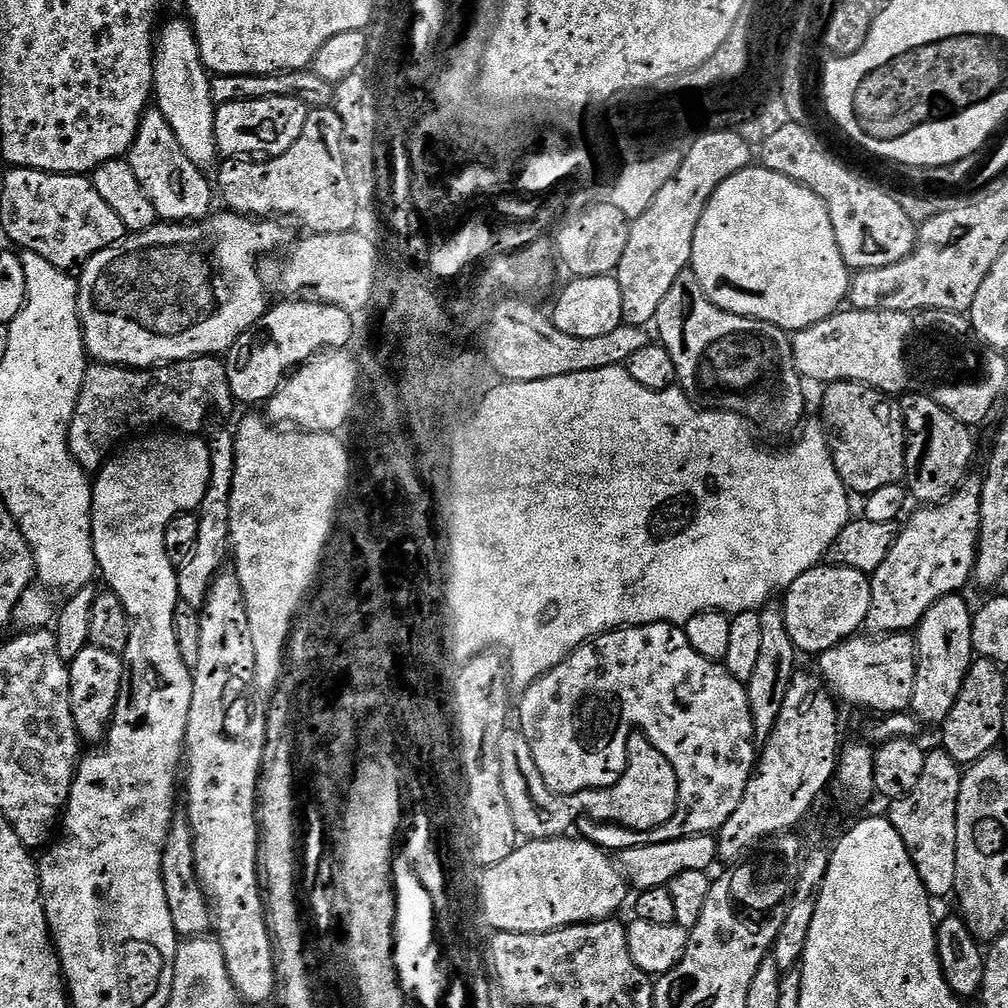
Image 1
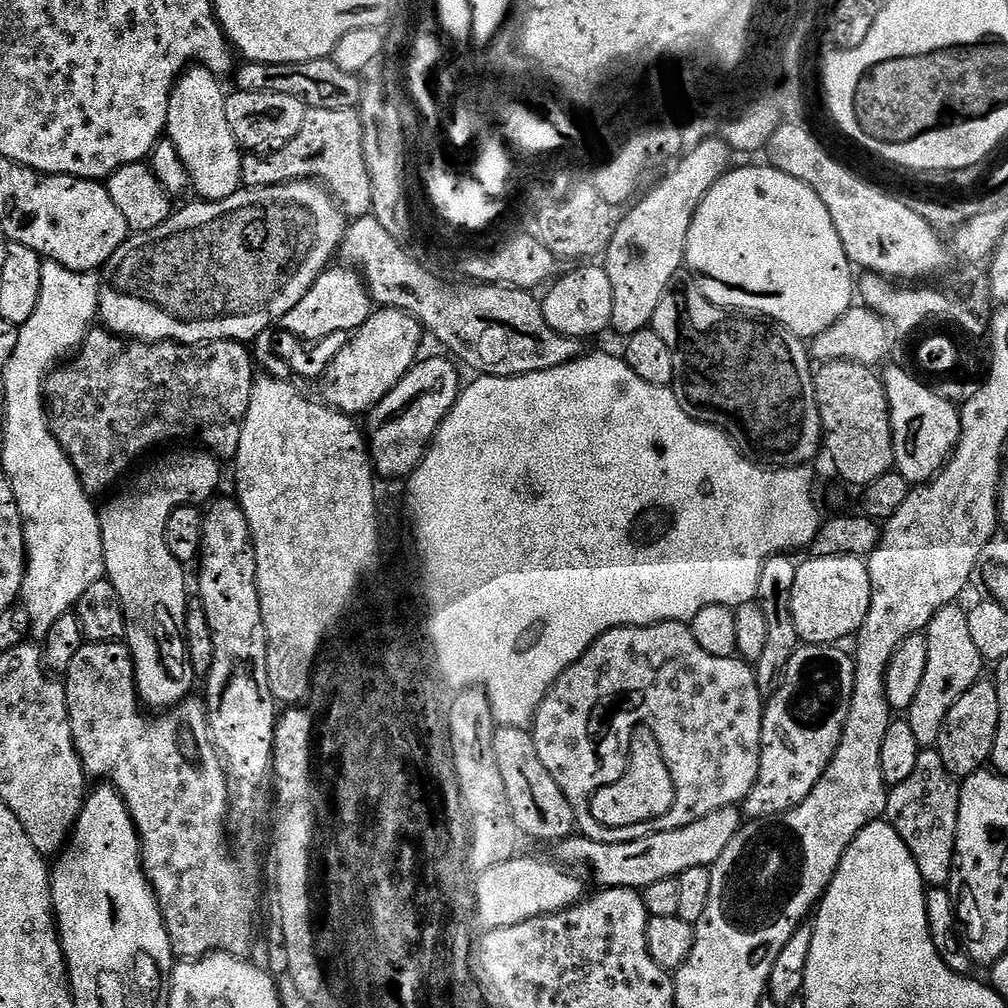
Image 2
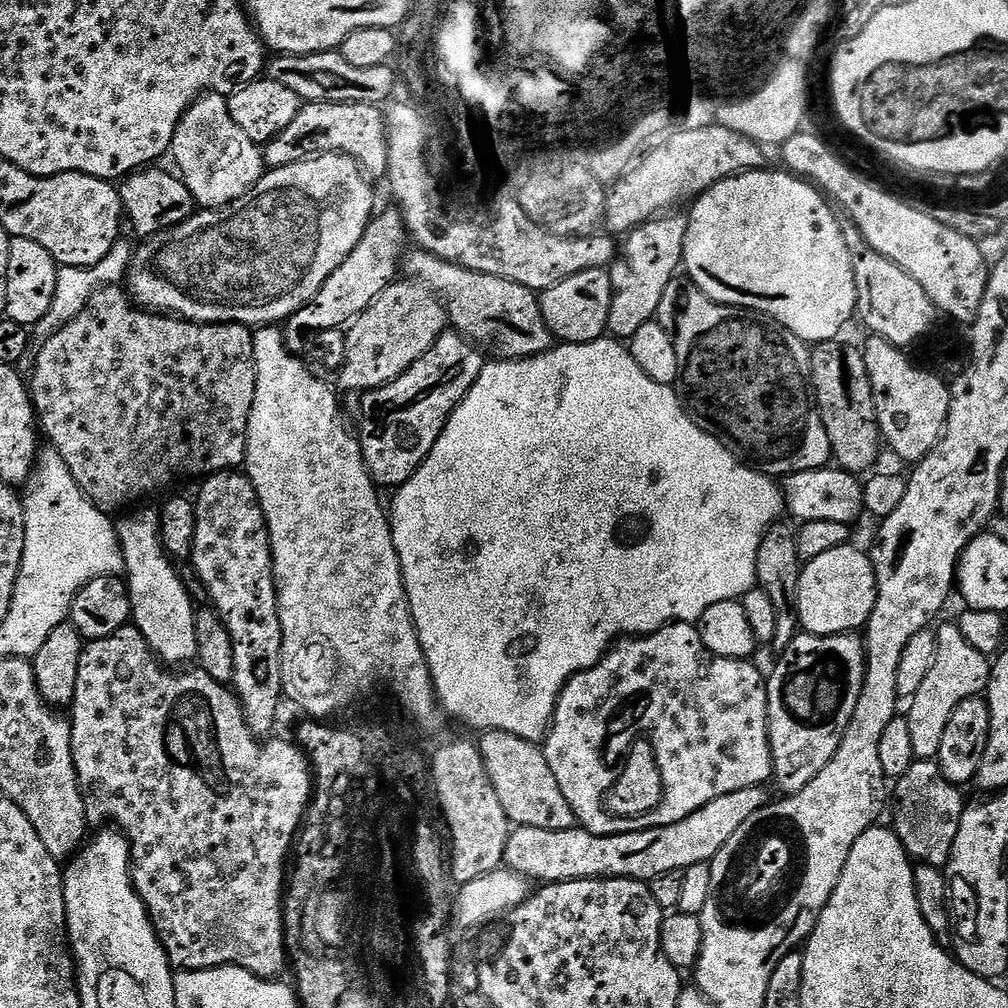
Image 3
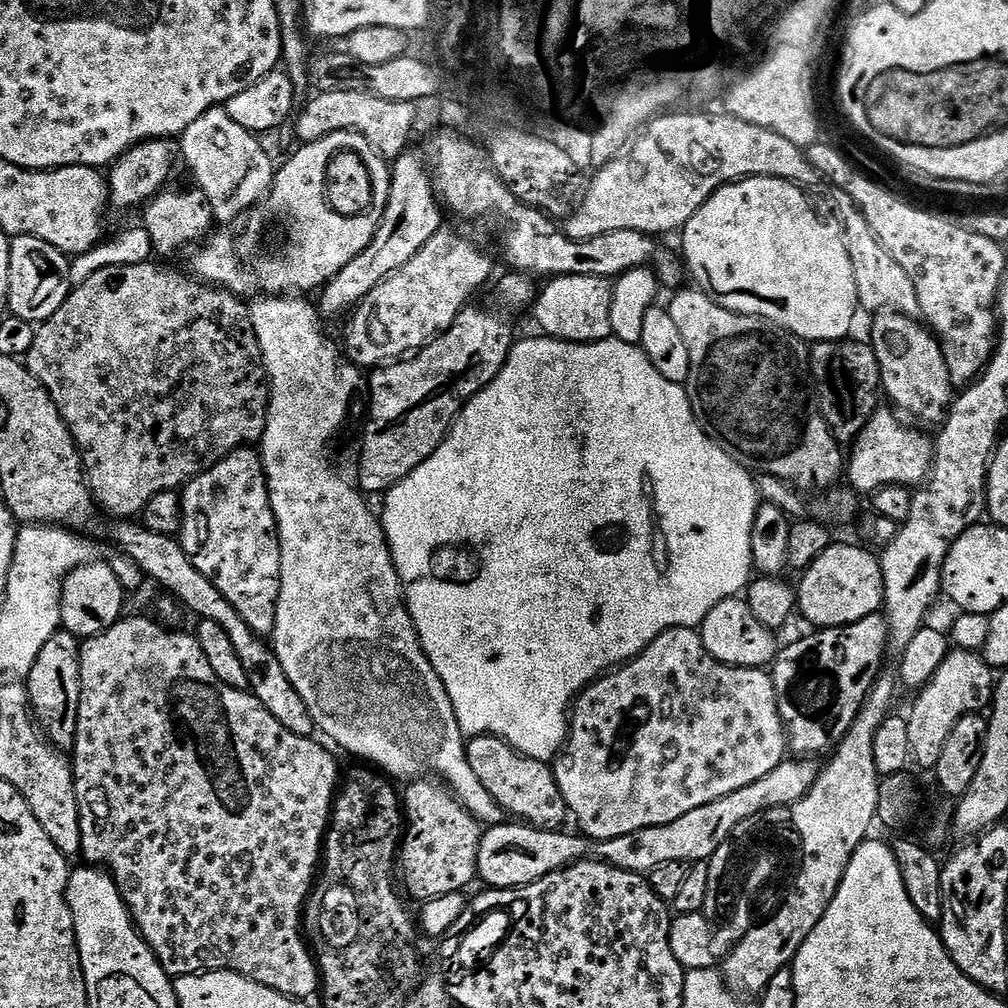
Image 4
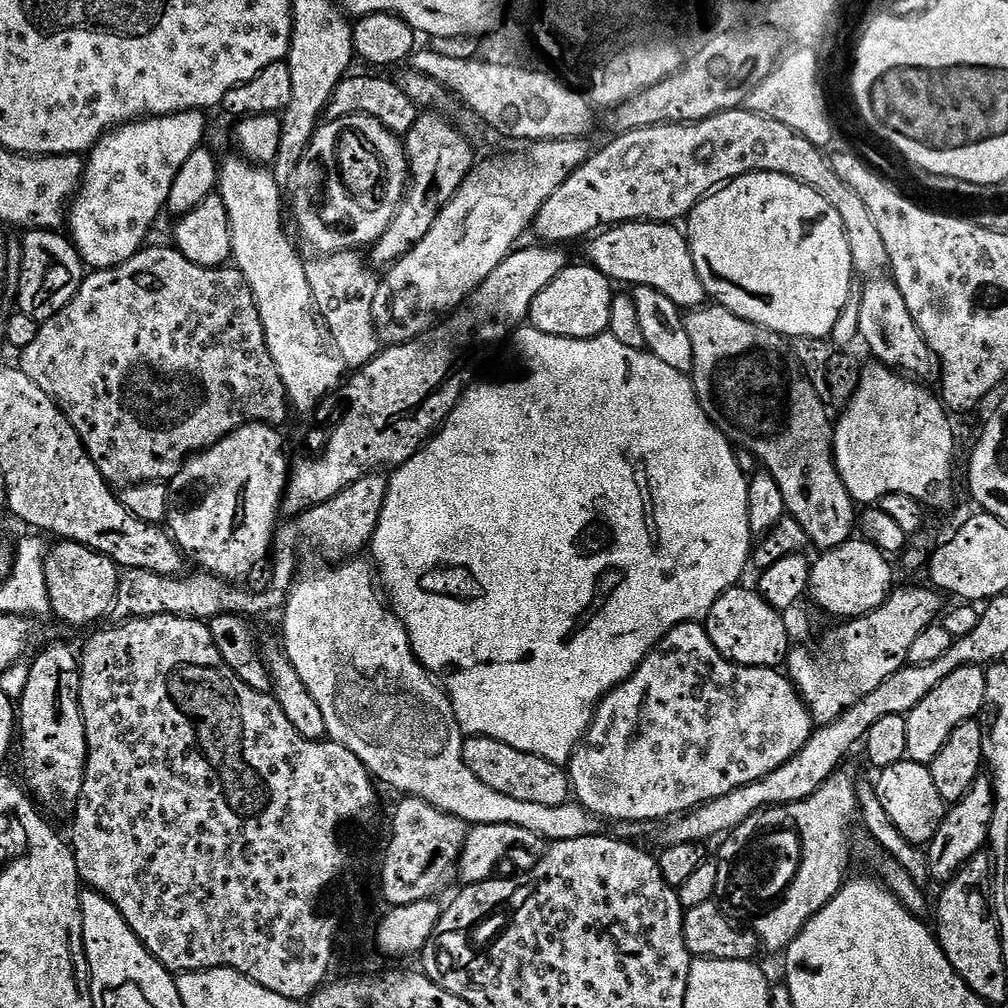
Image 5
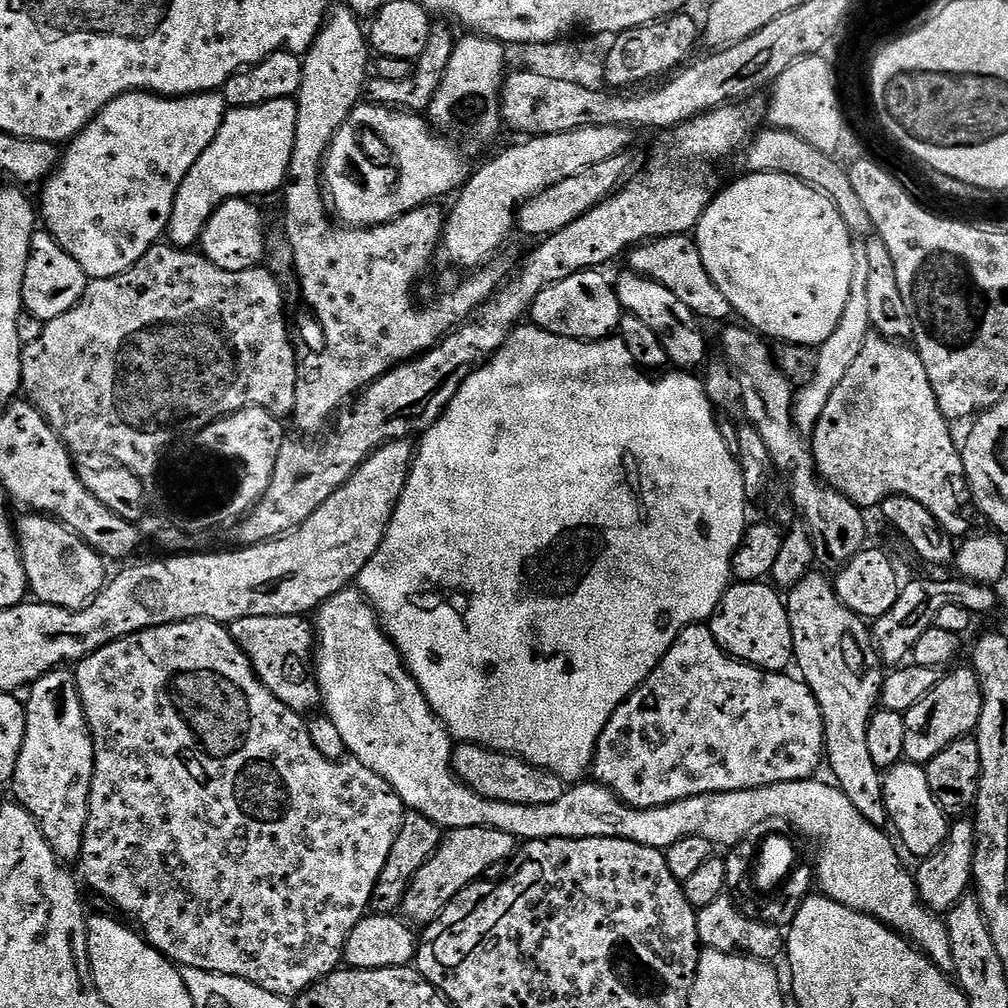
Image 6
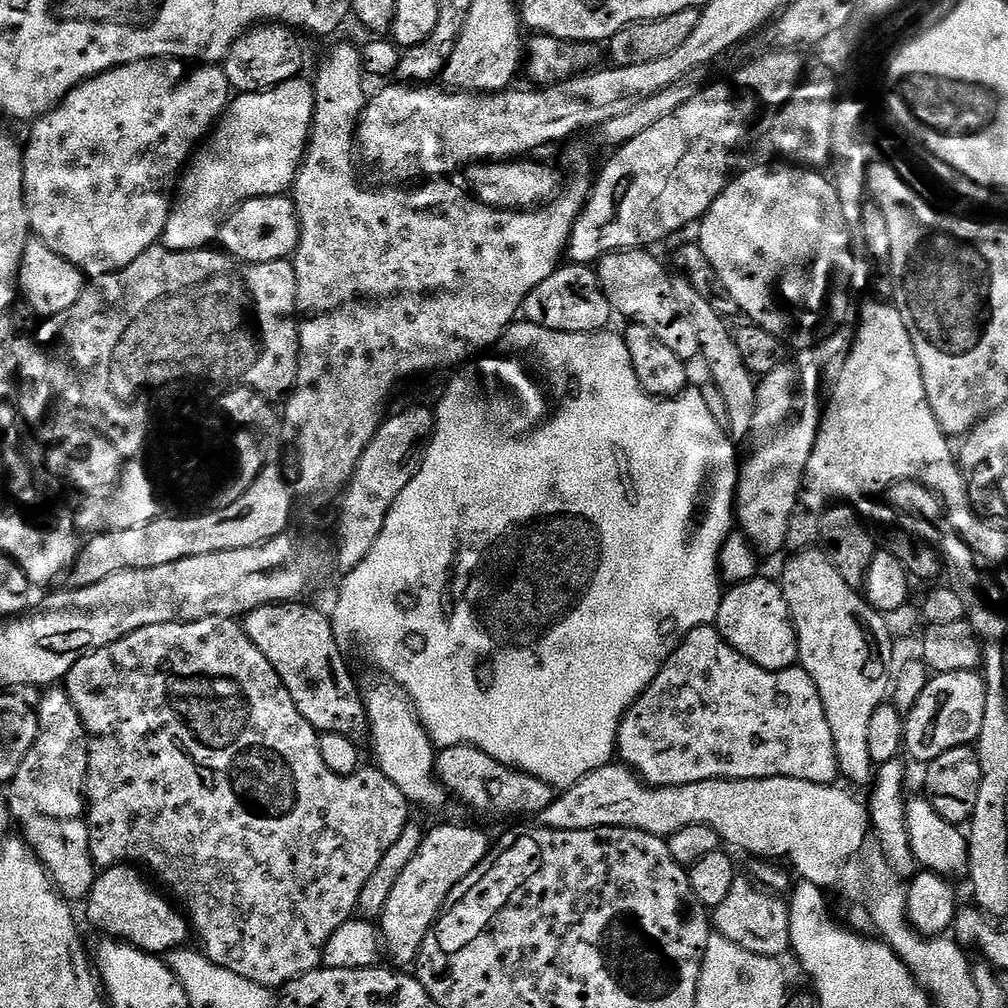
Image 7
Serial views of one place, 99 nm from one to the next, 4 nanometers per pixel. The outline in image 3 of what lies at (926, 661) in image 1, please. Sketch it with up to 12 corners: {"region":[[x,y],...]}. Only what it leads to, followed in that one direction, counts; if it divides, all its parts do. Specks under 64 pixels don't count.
{"region":[[959,623],[906,711],[917,760],[935,760],[950,714],[981,695],[989,657]]}

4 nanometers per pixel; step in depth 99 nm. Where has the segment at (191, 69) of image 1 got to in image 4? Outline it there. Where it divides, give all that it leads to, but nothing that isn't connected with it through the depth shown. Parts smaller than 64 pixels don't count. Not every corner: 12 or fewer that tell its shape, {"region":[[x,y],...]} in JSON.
{"region":[[227,107],[178,148],[221,225],[265,199],[274,163]]}

